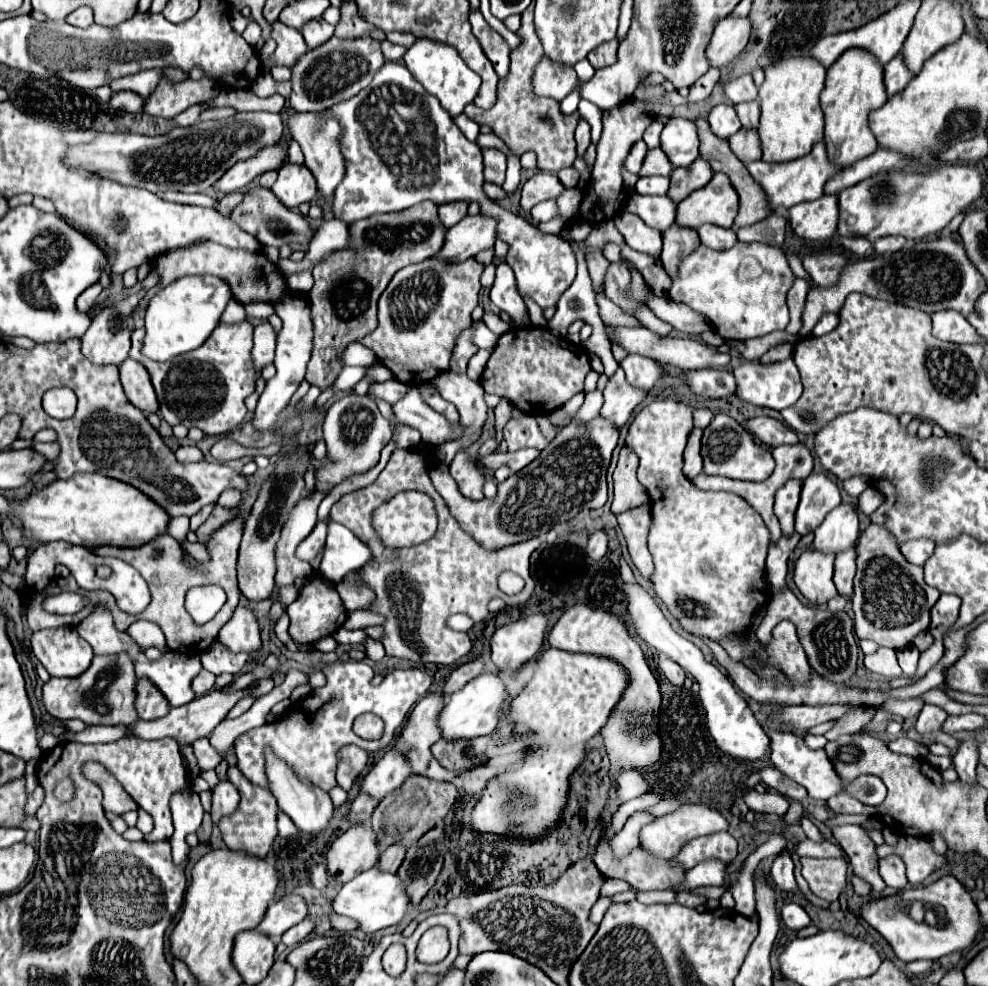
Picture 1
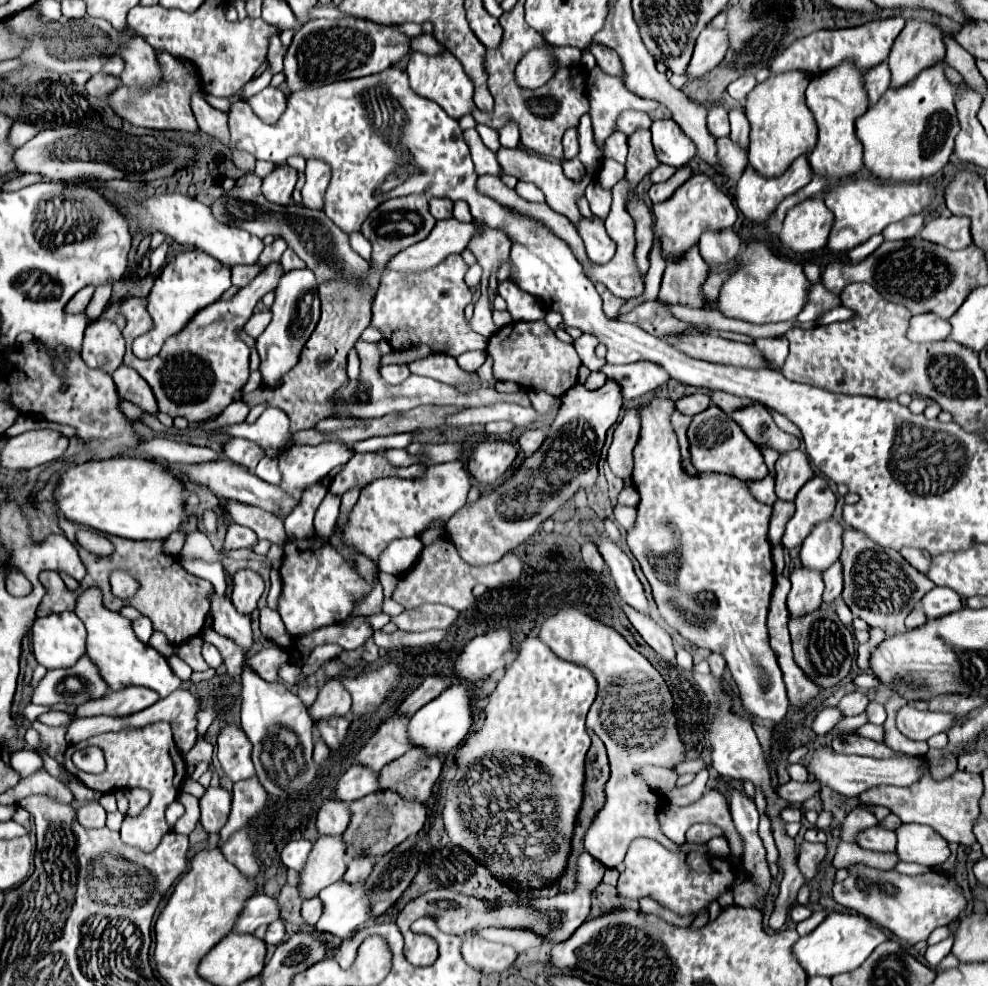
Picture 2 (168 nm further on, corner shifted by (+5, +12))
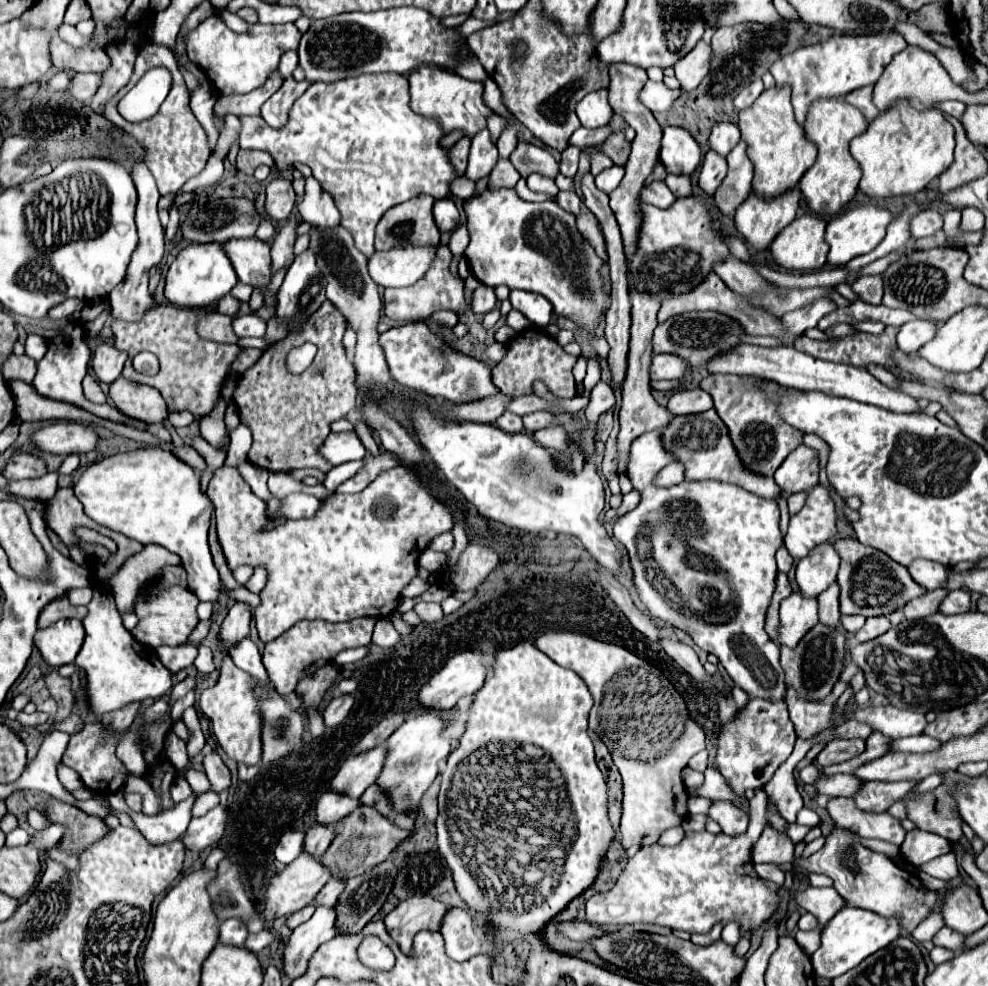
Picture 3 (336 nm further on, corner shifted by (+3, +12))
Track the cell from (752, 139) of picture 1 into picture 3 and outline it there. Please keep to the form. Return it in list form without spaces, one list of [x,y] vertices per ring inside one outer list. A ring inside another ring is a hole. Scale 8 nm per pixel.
[[[708,151],[704,155],[704,163],[700,169],[700,181],[698,181],[700,189],[712,197],[714,191],[718,189],[718,185],[722,183],[722,179],[726,177],[726,171],[728,171],[726,159],[716,155],[714,151]]]

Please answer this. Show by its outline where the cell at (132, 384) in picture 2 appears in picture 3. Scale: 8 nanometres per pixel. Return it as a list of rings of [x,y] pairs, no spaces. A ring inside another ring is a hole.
[[[118,377],[110,385],[110,399],[114,401],[116,409],[122,411],[126,417],[138,419],[142,423],[162,423],[168,415],[166,403],[154,387],[138,385],[124,377]]]

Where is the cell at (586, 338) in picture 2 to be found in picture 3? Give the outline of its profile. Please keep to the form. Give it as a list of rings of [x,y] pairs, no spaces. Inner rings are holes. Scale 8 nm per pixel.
[[[588,359],[588,373],[586,373],[586,379],[584,379],[586,393],[590,393],[590,389],[598,383],[598,379],[600,379],[600,365],[598,365],[598,361]]]

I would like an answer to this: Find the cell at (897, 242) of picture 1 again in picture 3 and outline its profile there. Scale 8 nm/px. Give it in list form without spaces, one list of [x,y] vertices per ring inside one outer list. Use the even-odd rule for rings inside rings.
[[[926,209],[926,211],[918,213],[918,215],[912,219],[912,235],[914,235],[914,239],[918,239],[918,237],[928,237],[928,235],[934,235],[936,231],[940,231],[942,225],[944,225],[942,215],[940,215],[938,211]]]

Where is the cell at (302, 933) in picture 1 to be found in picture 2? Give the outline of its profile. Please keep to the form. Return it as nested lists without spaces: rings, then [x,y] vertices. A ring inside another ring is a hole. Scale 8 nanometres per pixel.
[[[278,919],[278,921],[274,921],[274,923],[268,927],[268,933],[266,933],[266,939],[264,939],[264,941],[266,941],[268,945],[278,945],[278,943],[284,941],[284,933],[286,933],[284,921]]]

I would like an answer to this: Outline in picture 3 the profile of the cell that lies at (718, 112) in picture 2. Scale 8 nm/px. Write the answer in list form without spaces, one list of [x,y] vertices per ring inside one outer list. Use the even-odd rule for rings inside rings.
[[[718,123],[710,135],[710,149],[726,157],[736,147],[736,141],[740,141],[740,129],[734,123]]]

